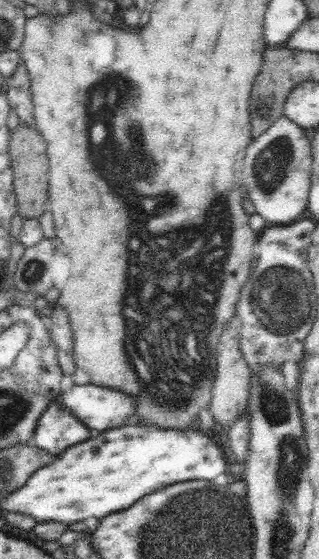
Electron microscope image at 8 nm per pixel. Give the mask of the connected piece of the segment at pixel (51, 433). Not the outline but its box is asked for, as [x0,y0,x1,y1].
[33,401,90,457]

